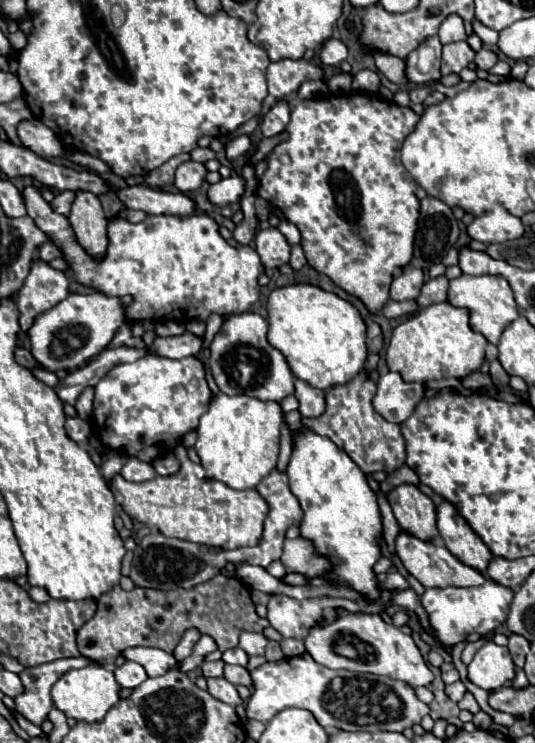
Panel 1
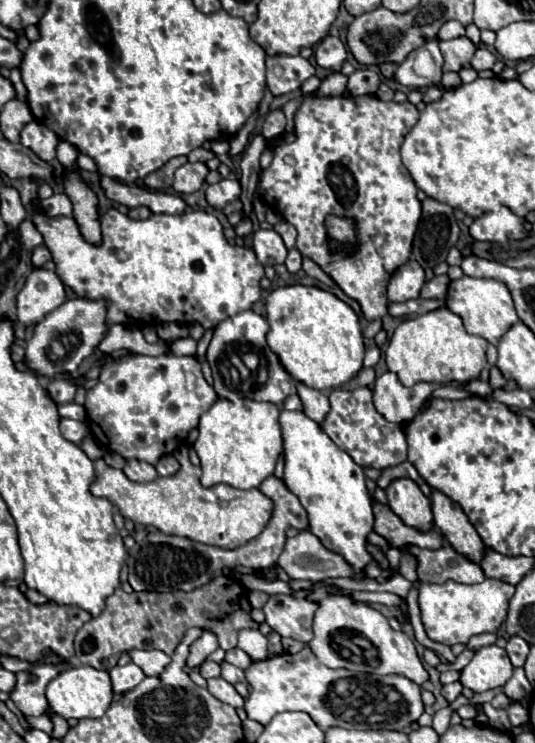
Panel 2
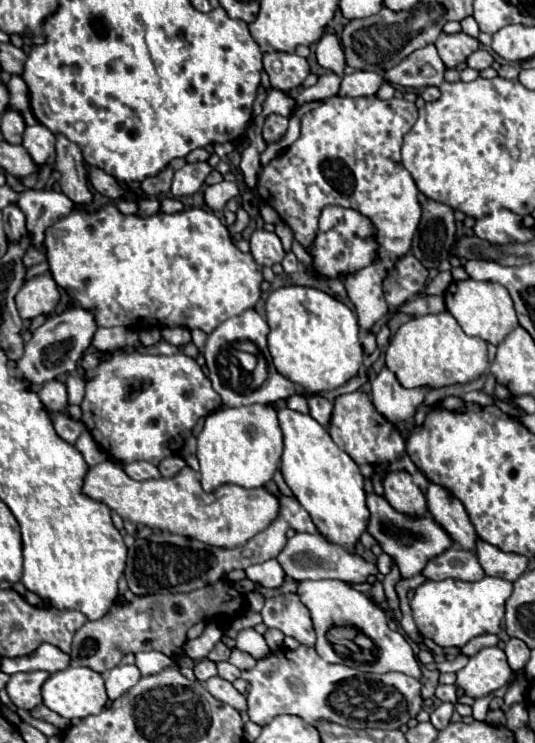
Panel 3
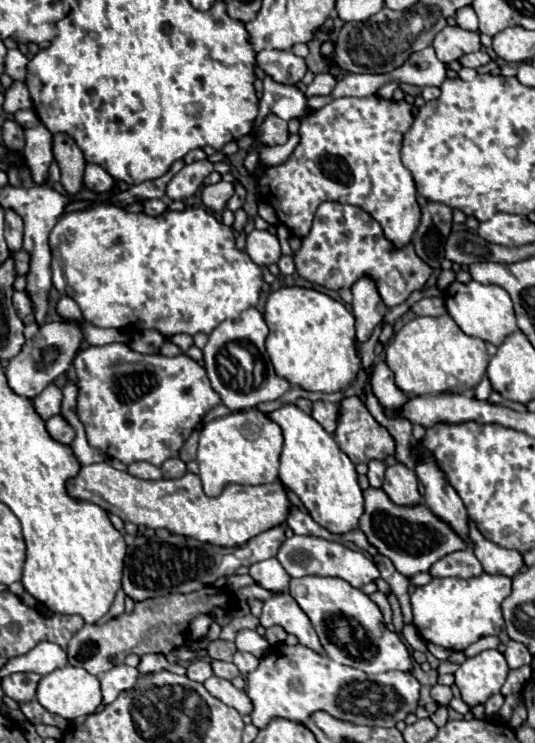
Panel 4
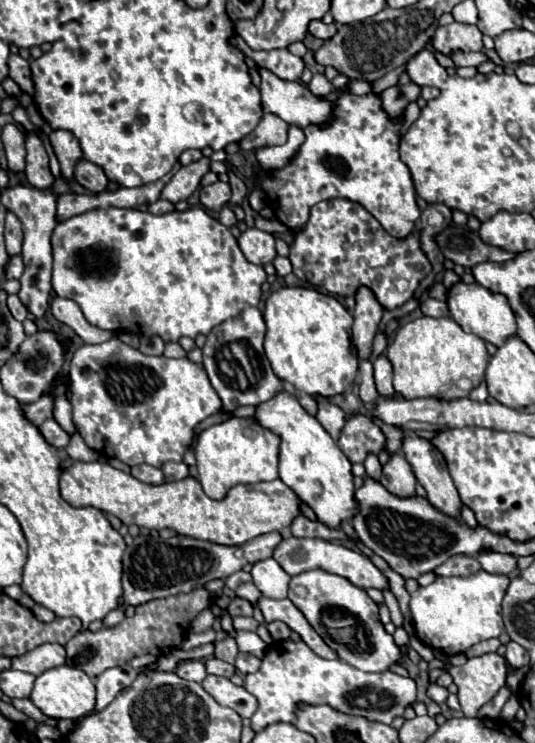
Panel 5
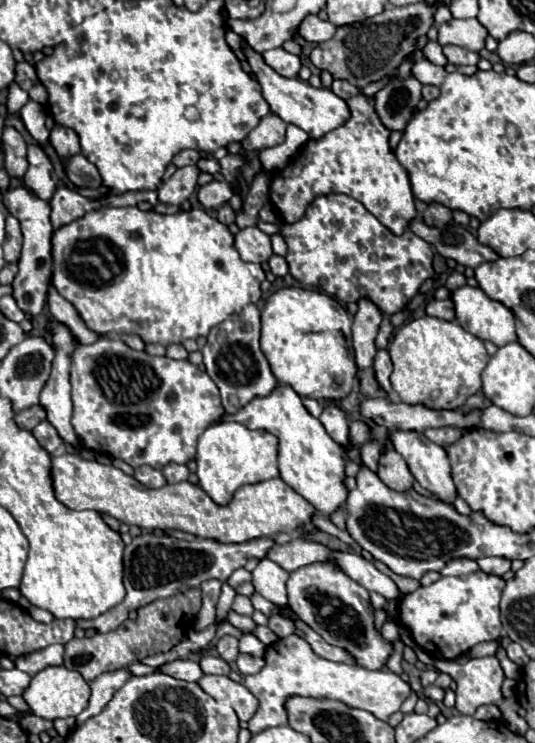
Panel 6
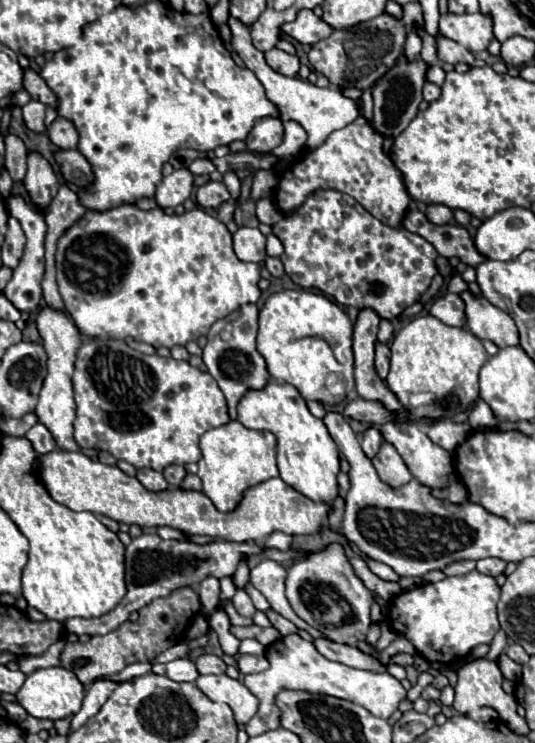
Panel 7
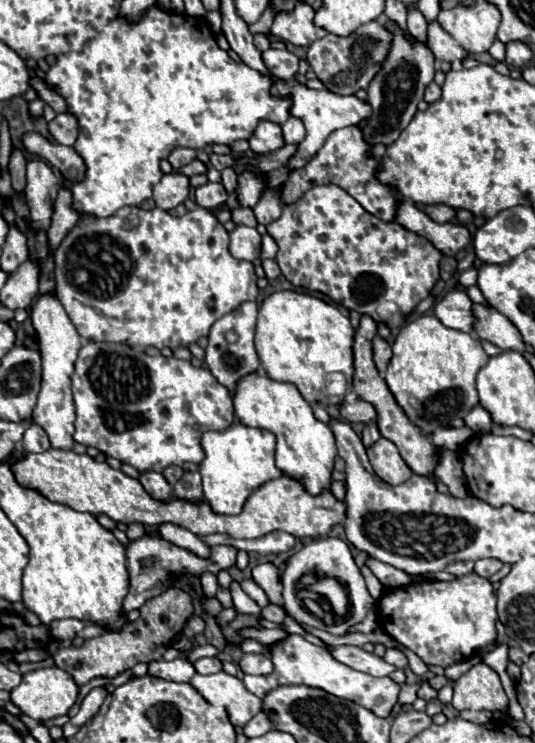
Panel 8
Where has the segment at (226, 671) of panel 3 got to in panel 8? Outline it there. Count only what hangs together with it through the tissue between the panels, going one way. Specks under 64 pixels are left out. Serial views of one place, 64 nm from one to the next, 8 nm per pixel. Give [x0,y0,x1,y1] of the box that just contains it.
[194,658,222,674]

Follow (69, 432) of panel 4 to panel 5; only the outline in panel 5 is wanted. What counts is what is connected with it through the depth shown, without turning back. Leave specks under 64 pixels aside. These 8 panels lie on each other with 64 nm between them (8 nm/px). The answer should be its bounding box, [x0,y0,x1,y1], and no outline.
[40,418,70,448]

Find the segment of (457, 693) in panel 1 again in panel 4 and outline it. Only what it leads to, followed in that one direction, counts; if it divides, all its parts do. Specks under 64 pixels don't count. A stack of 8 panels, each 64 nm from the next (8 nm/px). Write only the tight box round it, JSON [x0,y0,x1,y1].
[430,684,454,706]

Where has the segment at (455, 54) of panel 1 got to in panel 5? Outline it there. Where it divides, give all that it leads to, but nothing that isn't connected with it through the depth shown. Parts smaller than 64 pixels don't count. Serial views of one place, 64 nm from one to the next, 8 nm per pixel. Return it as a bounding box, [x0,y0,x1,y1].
[432,22,482,56]

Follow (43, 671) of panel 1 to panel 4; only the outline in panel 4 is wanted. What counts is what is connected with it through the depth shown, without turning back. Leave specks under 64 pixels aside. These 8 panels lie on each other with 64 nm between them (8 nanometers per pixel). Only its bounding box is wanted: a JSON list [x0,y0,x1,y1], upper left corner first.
[2,674,40,704]

